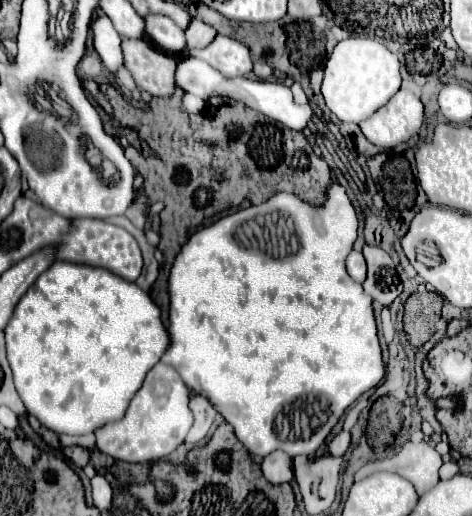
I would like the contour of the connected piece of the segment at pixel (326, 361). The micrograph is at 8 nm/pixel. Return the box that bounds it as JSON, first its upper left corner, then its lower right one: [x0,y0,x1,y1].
[161,184,385,458]

